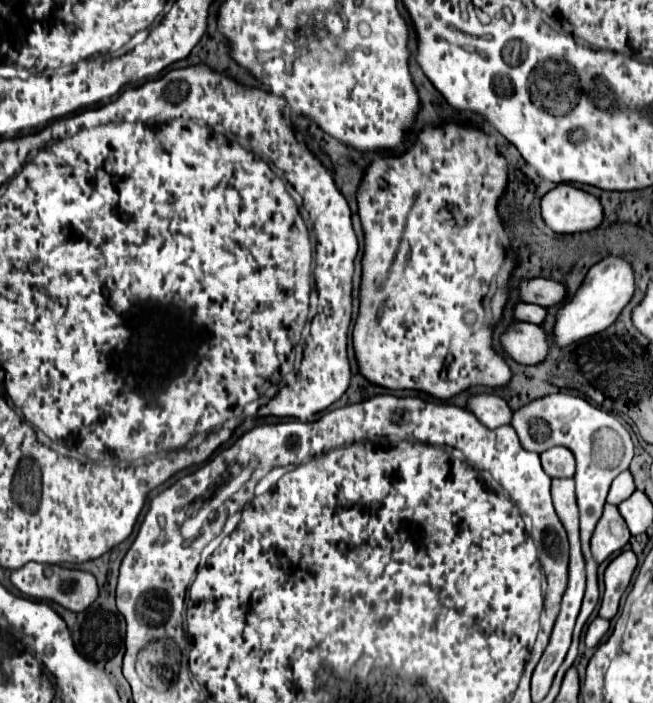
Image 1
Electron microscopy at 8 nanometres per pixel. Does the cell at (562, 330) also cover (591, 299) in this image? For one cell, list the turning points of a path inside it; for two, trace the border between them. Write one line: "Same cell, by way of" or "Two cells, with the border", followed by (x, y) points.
Same cell, by way of (575, 311)

